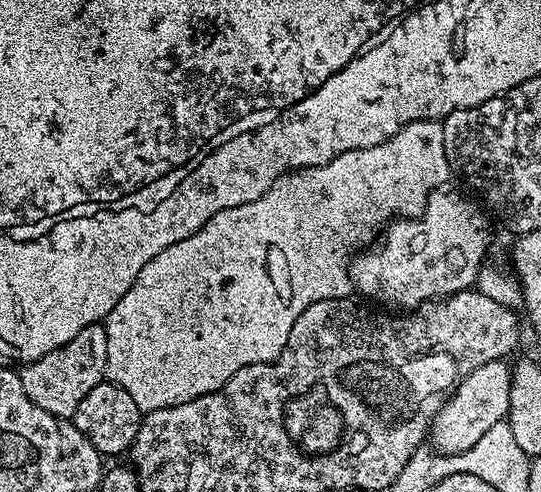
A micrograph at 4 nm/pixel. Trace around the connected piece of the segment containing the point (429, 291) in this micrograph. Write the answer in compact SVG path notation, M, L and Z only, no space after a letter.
M446 193L431 194L417 220L391 222L385 229L386 239L382 246L375 245L370 254L353 259L352 282L356 290L370 298L398 304L402 306L400 308L414 308L423 302L444 298L447 294L469 290L475 285L478 272L488 258L486 249L490 246L490 234L472 203L465 202L458 194Z

